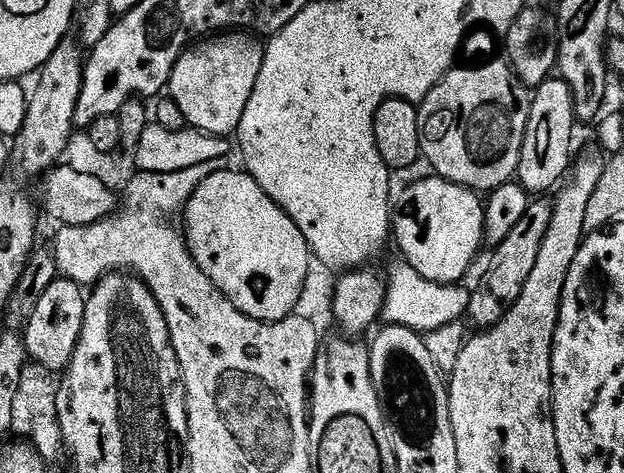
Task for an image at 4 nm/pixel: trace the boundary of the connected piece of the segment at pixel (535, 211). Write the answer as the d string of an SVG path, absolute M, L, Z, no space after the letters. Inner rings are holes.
M544 200L529 201L522 220L510 228L506 238L494 247L491 247L492 255L484 266L476 286L471 287L472 299L468 305L467 317L477 322L477 327L491 328L504 317L509 305L516 301L516 297L522 292L526 280L530 280L530 271L534 269L534 263L538 261L538 252L542 249L542 240L546 236L546 228L550 228L552 219L552 202L540 202Z

